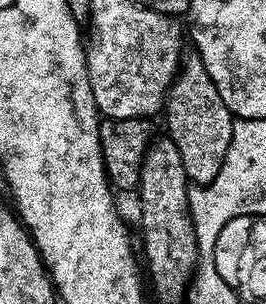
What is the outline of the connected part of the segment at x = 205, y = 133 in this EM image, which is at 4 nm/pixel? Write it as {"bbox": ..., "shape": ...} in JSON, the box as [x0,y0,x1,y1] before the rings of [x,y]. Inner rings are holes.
{"bbox":[164,53,235,185],"shape":[[[196,53],[184,60],[177,78],[173,80],[169,98],[165,100],[164,115],[169,126],[168,138],[179,149],[179,157],[183,157],[183,169],[190,184],[204,185],[215,181],[219,169],[223,169],[223,161],[231,145],[235,116],[229,112],[227,105],[223,105],[219,89],[215,89],[211,77],[205,72],[203,61]]]}

